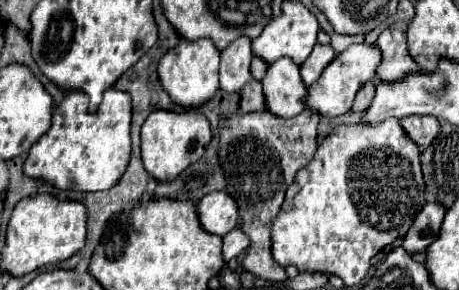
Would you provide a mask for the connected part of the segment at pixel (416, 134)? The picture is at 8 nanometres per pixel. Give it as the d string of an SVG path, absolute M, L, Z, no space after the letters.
M410 115L402 119L402 127L420 147L428 147L440 131L440 121L432 115Z

